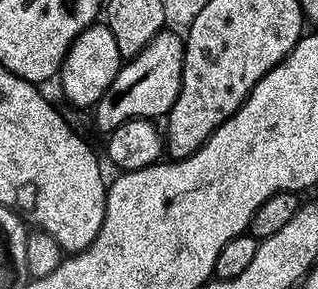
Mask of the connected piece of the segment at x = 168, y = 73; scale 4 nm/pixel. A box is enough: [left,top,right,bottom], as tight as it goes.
[92,30,183,134]

